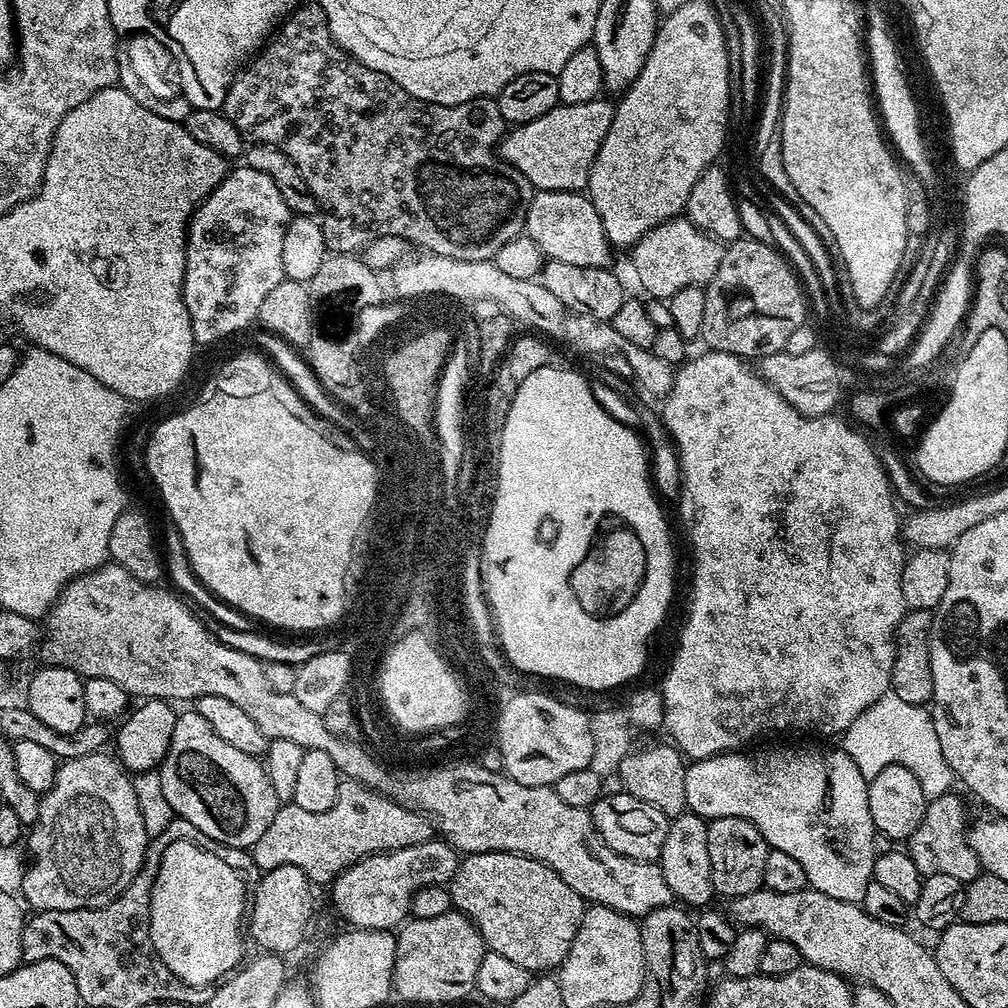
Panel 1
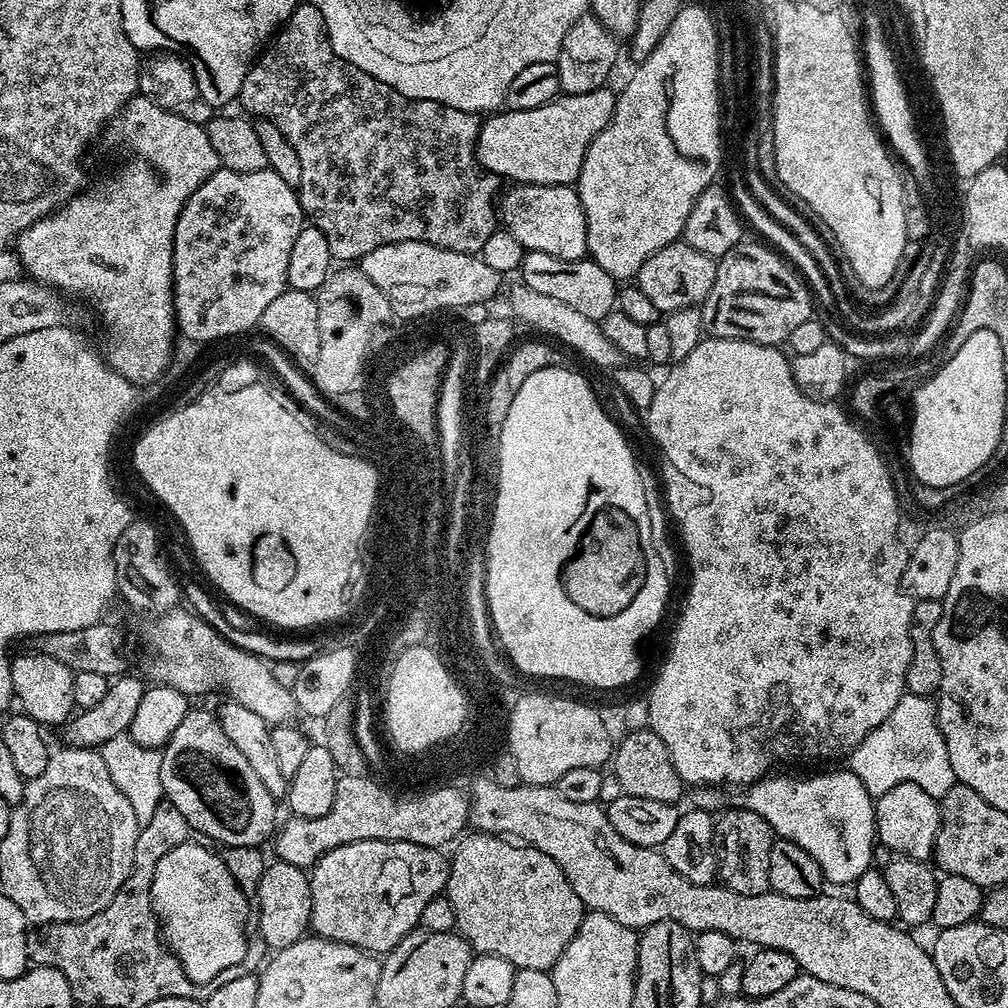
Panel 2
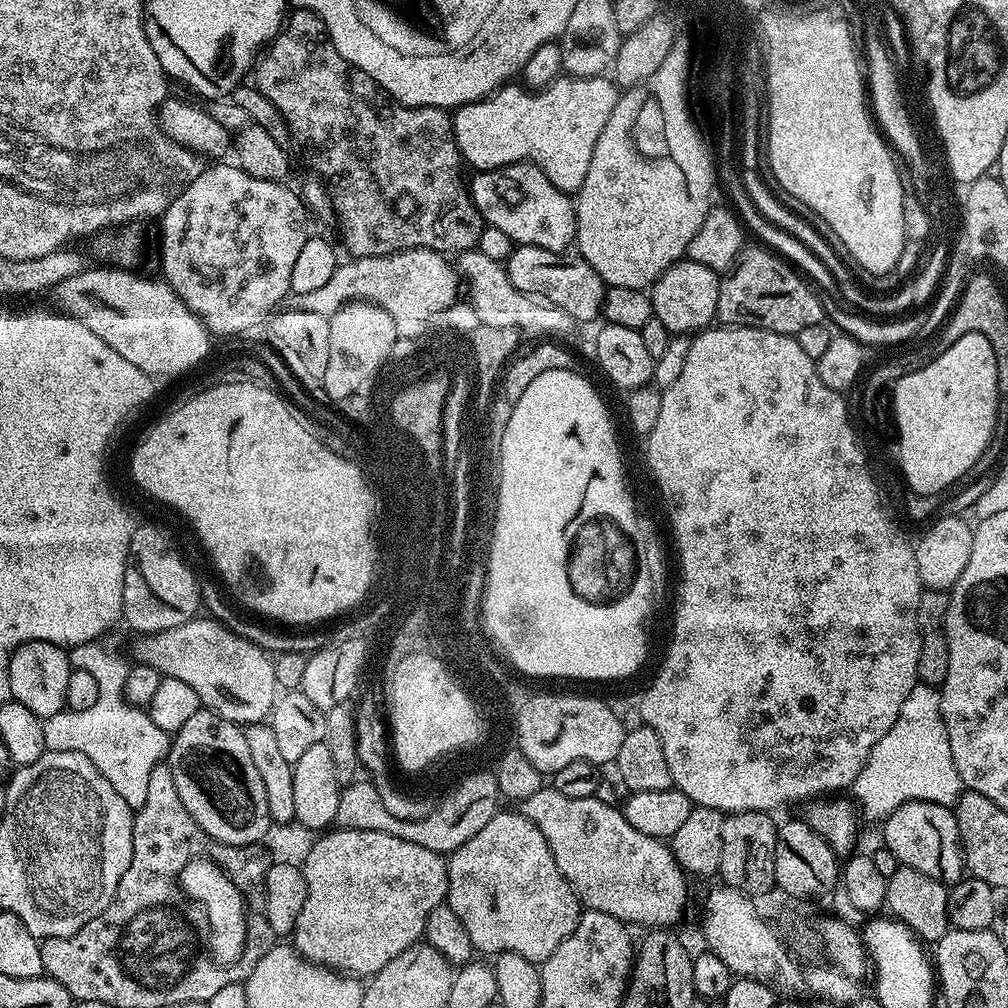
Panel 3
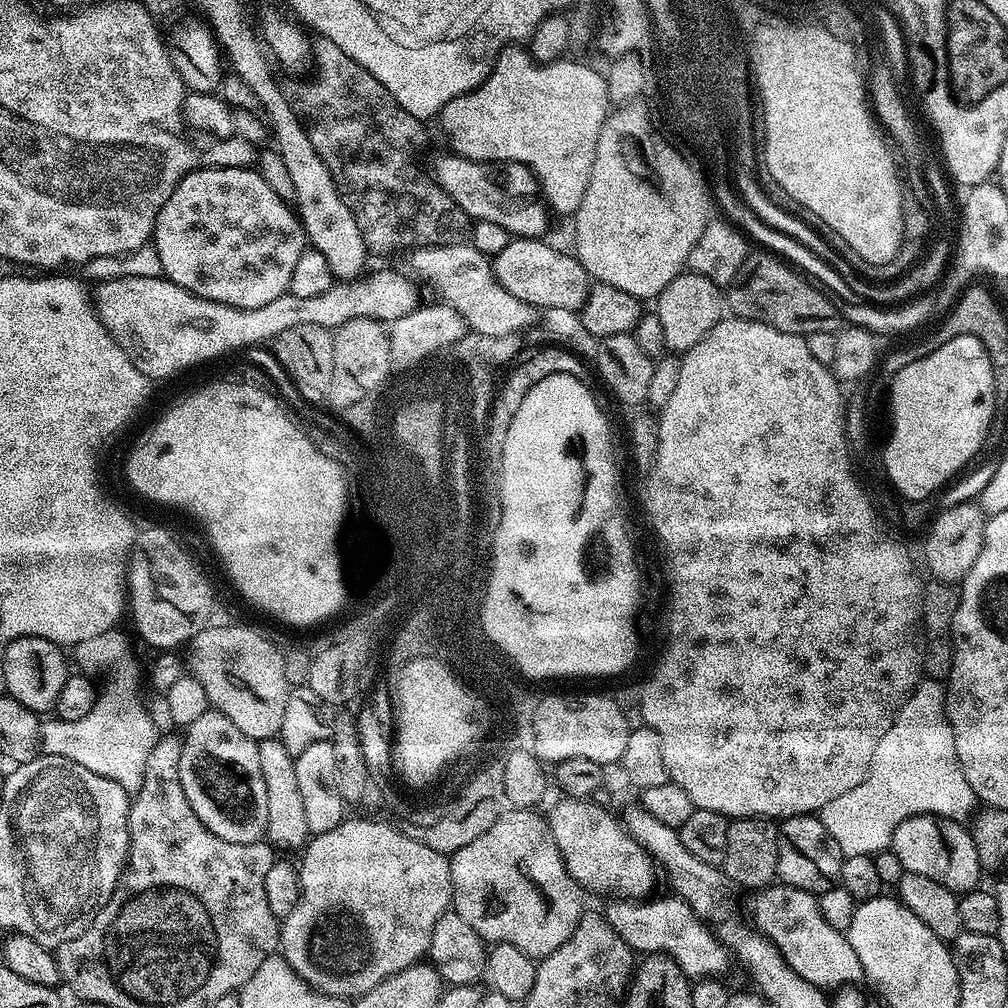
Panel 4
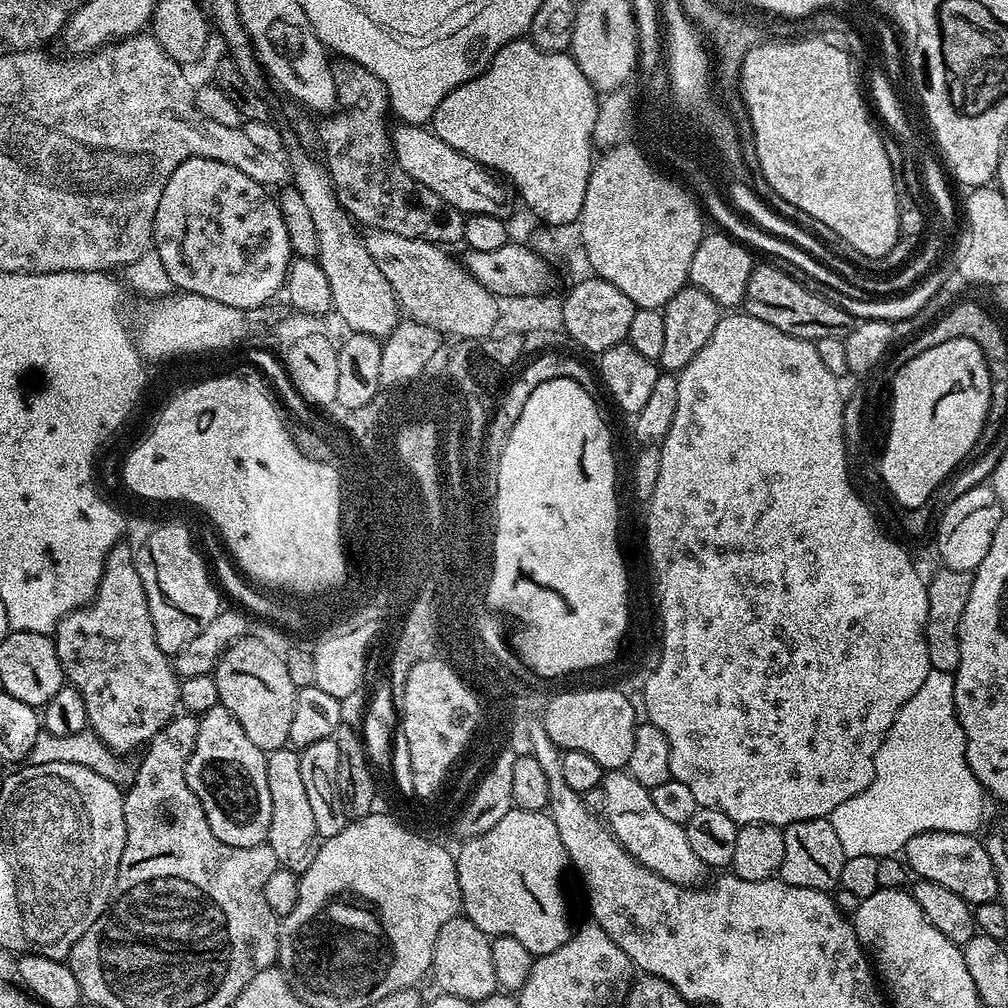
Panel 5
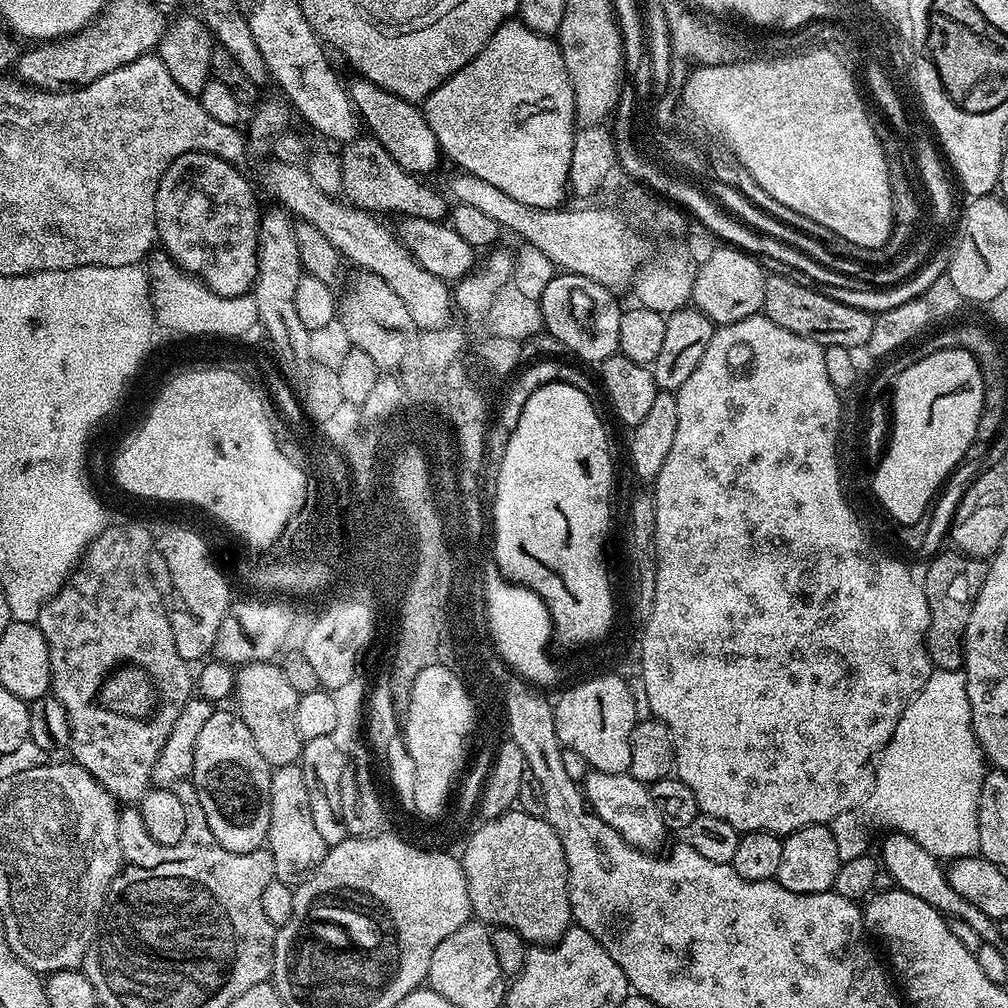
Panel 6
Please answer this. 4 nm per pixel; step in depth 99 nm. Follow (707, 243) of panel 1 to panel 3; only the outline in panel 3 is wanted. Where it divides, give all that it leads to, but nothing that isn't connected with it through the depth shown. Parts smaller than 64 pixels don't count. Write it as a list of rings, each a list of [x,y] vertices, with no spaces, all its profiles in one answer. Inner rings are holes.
[[[681,258],[671,264],[651,285],[652,314],[673,334],[695,334],[716,320],[721,277],[717,269]]]

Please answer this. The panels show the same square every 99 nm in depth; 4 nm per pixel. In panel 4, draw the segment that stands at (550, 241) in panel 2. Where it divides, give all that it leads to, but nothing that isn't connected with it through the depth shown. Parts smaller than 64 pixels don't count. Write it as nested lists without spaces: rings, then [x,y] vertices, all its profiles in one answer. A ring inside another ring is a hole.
[[[447,154],[436,164],[434,179],[440,189],[473,221],[498,222],[516,238],[540,238],[548,228],[549,209],[538,195],[536,176],[525,164],[467,160],[464,156]]]

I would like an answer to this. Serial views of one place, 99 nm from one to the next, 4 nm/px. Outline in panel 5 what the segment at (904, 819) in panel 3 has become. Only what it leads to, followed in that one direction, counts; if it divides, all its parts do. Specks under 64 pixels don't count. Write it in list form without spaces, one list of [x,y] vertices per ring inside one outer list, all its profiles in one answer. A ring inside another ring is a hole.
[[[923,832],[904,844],[902,856],[919,879],[929,880],[952,890],[971,906],[990,903],[998,897],[998,878],[992,868],[990,854],[976,838],[972,834]]]

